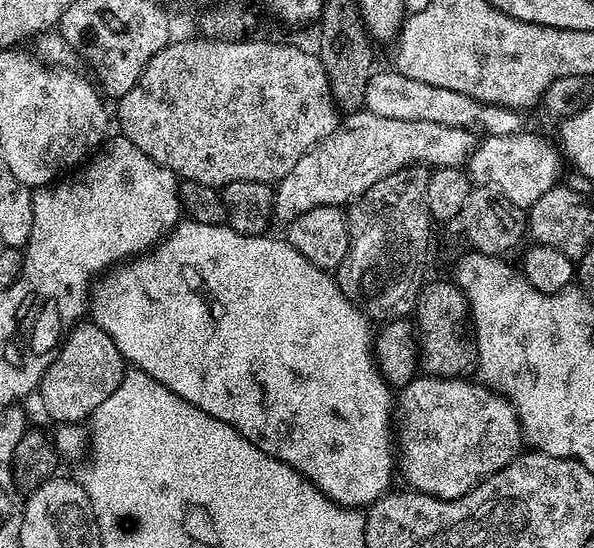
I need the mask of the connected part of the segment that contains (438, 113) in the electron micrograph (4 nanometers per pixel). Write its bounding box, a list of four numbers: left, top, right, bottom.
[364,70,522,137]

